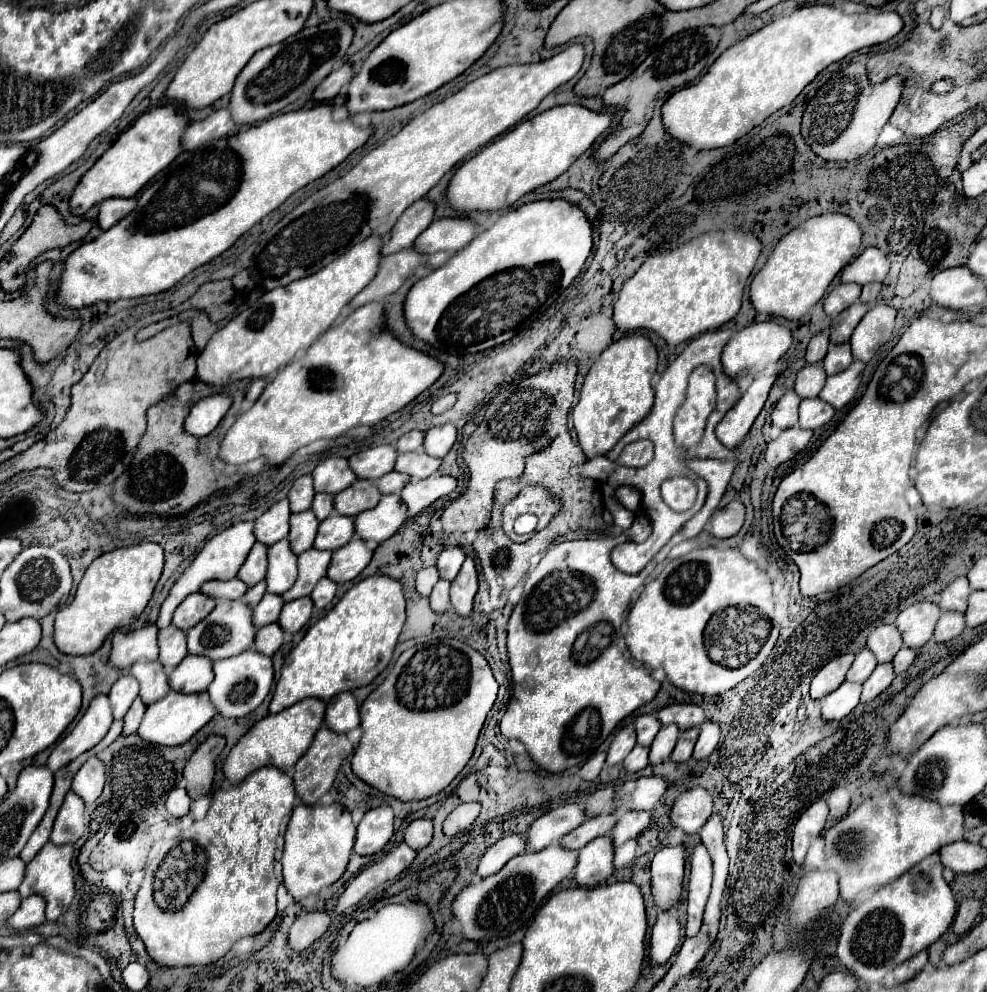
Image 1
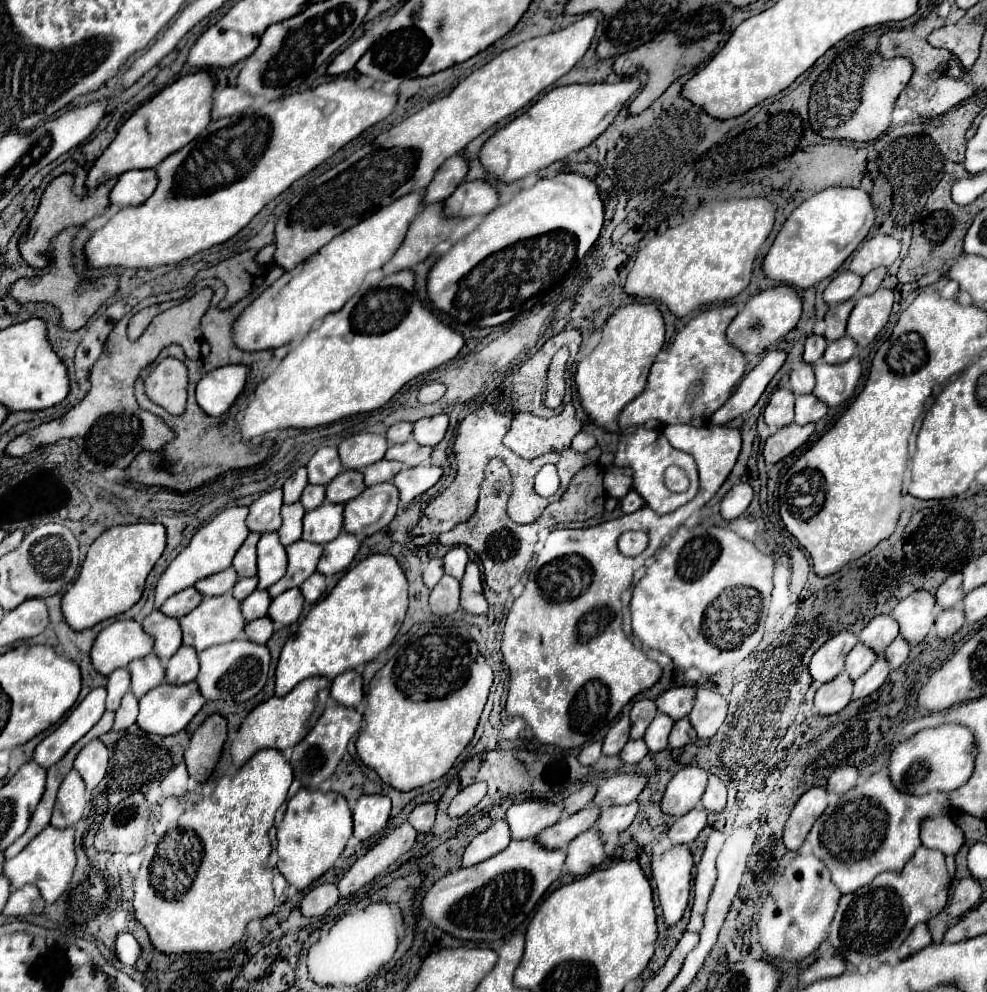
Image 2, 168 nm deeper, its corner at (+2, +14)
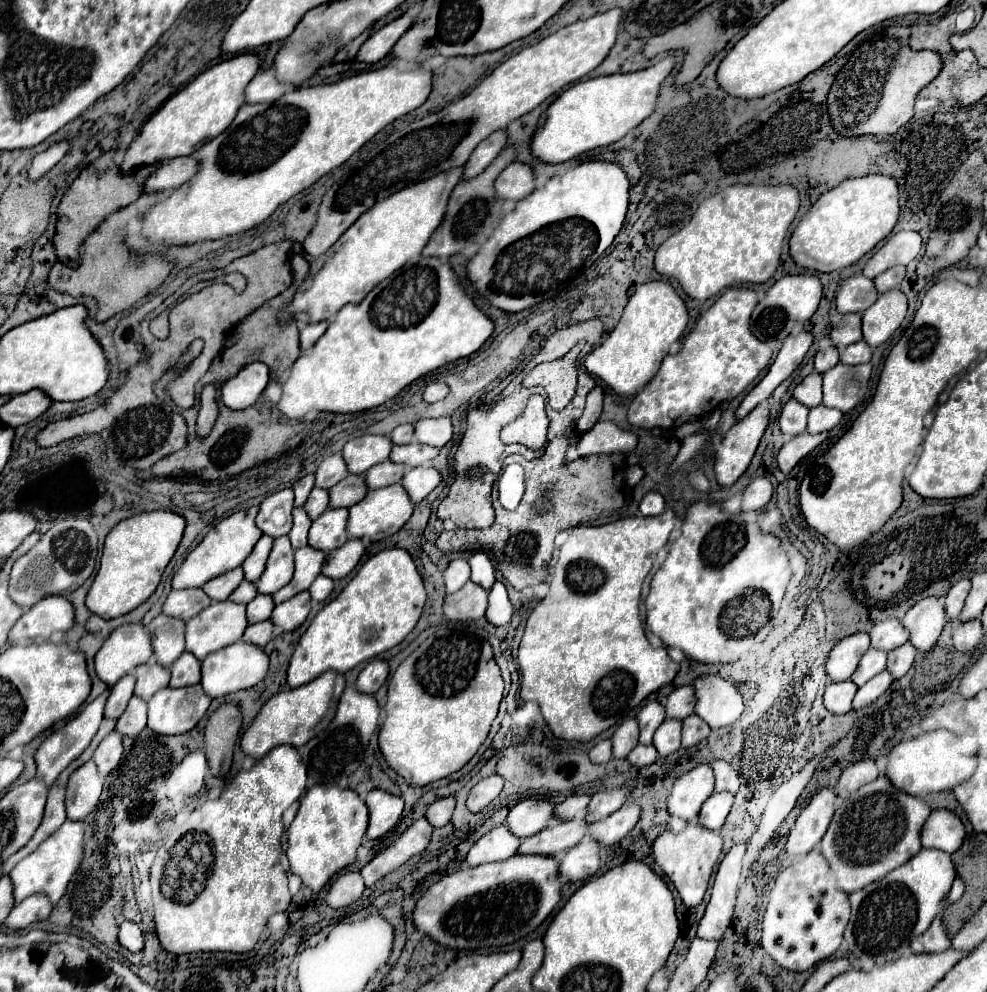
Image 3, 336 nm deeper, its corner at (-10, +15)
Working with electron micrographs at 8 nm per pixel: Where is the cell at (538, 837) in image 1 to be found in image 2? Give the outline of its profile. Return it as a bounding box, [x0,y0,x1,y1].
[506,801,564,839]

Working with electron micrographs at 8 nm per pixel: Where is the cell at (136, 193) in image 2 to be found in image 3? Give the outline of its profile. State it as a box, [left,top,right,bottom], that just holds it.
[146,156,200,192]

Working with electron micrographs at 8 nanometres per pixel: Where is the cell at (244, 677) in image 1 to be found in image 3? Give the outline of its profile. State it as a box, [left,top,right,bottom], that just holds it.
[200,642,268,698]

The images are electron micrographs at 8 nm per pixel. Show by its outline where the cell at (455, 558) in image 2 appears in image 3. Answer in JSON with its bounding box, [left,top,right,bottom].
[468,552,496,590]

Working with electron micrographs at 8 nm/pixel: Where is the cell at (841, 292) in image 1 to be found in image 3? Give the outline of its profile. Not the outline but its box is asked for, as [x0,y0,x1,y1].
[836,274,878,314]

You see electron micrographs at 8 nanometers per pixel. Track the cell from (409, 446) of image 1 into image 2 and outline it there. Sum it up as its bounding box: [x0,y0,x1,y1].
[386,421,414,443]

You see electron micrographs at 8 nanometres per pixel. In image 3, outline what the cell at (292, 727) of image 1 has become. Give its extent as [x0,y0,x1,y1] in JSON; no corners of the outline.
[240,672,336,760]

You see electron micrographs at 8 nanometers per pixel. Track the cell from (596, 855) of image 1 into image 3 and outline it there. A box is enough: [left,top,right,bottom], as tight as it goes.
[558,838,600,882]

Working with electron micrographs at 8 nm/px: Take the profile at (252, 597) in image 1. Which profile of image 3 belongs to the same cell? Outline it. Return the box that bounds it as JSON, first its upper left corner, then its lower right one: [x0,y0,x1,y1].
[228,580,258,604]

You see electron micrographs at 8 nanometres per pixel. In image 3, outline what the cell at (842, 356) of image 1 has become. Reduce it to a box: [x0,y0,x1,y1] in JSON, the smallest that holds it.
[840,340,872,364]

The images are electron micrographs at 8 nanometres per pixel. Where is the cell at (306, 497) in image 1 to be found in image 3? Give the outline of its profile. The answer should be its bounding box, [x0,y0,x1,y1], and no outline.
[292,474,314,506]

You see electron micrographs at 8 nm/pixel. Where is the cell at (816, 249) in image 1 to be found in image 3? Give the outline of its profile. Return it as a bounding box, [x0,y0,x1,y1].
[790,174,898,272]

